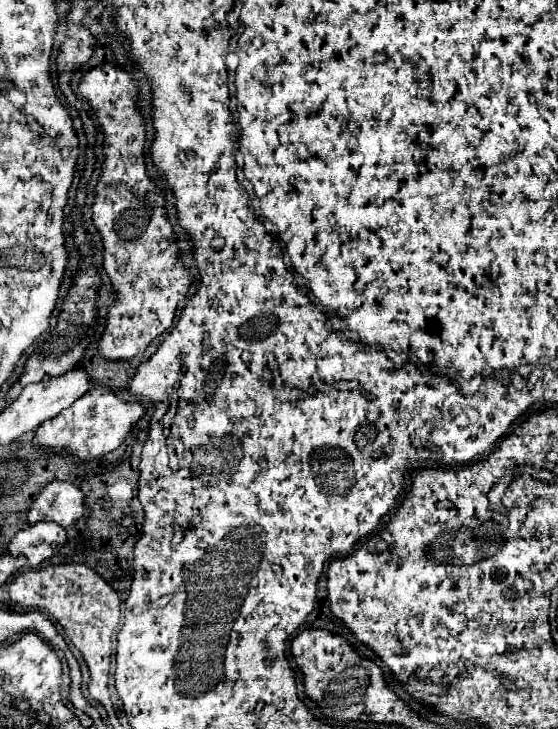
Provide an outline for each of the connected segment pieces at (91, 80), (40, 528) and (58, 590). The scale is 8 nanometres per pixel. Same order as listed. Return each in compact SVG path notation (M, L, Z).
M110 62L89 69L79 81L79 93L89 101L95 117L101 121L101 131L105 135L105 161L101 179L95 187L95 201L91 205L93 225L103 239L103 269L111 281L111 293L115 301L109 305L107 327L99 339L99 355L109 361L121 361L135 357L145 351L147 345L159 337L175 319L175 309L185 299L187 287L191 283L191 275L177 261L177 247L171 247L173 227L165 219L165 199L159 187L155 187L145 173L143 165L143 143L145 143L145 127L139 111L135 111L135 83L129 73L121 71L116 63Z
M39 521L17 531L9 543L9 553L25 555L31 567L37 567L41 561L49 559L63 543L67 541L65 529L51 521Z
M83 564L47 565L45 569L27 569L9 585L11 601L21 609L39 609L53 617L71 643L81 651L89 665L91 681L109 679L111 637L119 625L119 595L93 569Z

